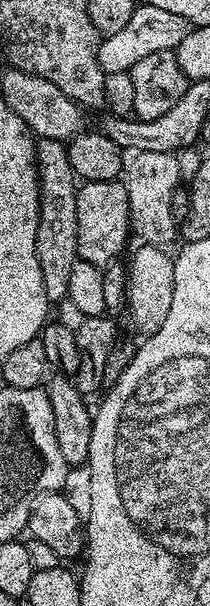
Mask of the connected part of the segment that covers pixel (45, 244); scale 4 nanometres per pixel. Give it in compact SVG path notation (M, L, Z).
M41 138L34 149L34 162L38 169L36 255L43 275L45 295L51 304L56 305L67 298L69 274L75 261L79 260L76 243L77 190L63 142Z

